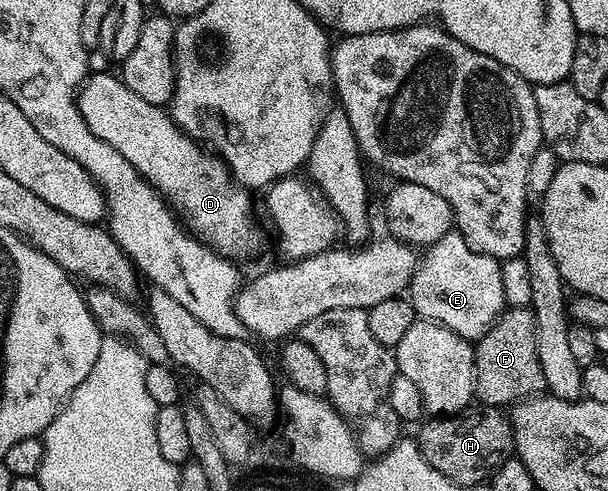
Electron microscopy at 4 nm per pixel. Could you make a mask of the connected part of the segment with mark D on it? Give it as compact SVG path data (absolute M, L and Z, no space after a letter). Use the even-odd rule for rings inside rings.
M110 70L88 74L79 88L77 102L81 117L85 117L85 125L89 125L93 135L101 141L109 141L109 145L113 145L113 149L117 149L117 153L121 153L121 157L125 157L125 161L129 161L129 165L137 169L137 173L174 208L178 218L194 238L232 261L247 259L262 249L263 231L255 224L255 211L251 208L252 192L240 187L231 178L230 170L222 158L204 149L190 135L184 133L163 107L149 105L149 101L133 93L133 89L129 89L122 78L118 74L113 75Z

